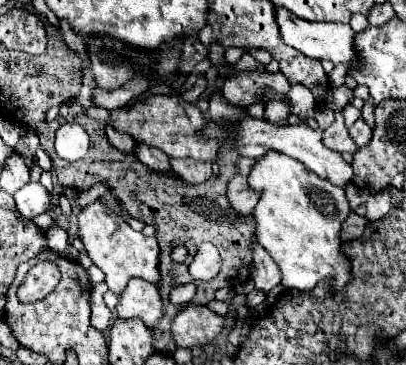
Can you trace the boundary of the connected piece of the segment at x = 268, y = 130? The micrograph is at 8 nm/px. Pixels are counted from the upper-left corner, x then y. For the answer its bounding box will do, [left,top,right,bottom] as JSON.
[234,107,352,187]

